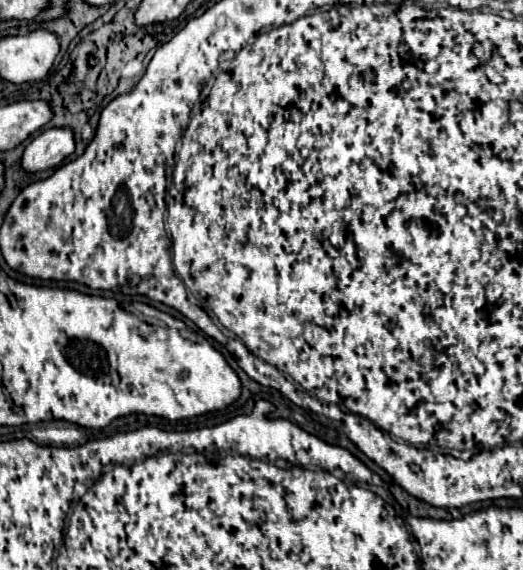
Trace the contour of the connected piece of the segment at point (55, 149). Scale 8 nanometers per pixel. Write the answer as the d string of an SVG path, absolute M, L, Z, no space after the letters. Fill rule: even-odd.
M69 127L45 129L27 145L21 163L25 171L35 173L59 167L63 159L73 153L75 153L75 135Z

